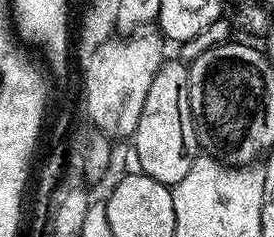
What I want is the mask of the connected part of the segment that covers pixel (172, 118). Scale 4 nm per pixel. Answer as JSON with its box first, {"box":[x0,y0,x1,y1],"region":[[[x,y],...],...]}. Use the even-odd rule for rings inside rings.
{"box":[133,58,201,185],"region":[[[168,58],[159,66],[153,77],[153,85],[149,85],[149,97],[145,97],[145,109],[141,109],[141,121],[137,125],[133,136],[133,145],[137,149],[138,160],[142,174],[153,177],[153,181],[161,181],[174,185],[191,173],[191,166],[195,164],[201,148],[197,141],[195,122],[189,101],[189,85],[191,84],[191,68],[186,62]]]}

